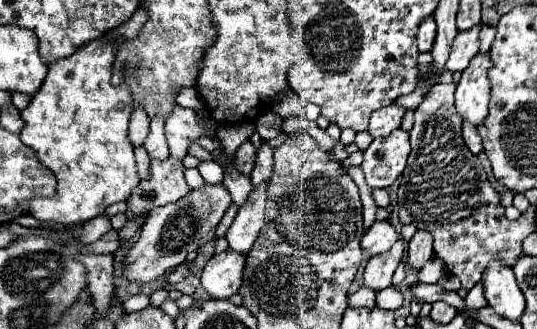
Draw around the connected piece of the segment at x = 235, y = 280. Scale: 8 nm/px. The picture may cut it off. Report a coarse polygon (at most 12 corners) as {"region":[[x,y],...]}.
{"region":[[214,254],[200,276],[212,298],[230,298],[242,284],[246,254]]}

